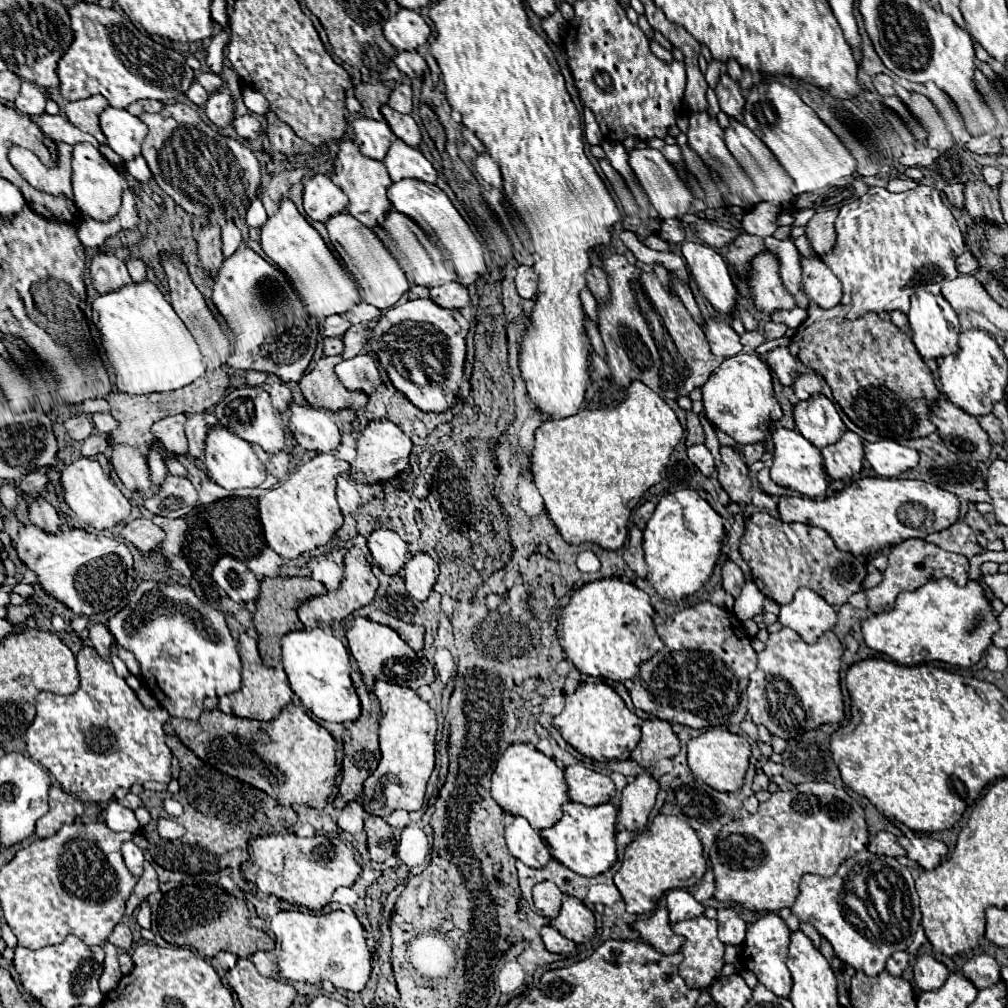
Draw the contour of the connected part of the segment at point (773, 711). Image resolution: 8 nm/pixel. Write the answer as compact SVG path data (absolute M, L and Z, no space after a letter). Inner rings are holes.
M781 628L777 634L769 634L767 648L759 652L759 666L749 676L749 704L747 710L755 724L765 724L771 734L781 736L785 740L801 734L805 730L813 730L827 722L843 720L843 698L839 686L839 668L841 668L843 646L833 632L825 632L815 644L807 644L795 630Z

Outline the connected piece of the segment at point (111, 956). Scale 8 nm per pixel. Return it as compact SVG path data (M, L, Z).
M105 942L103 950L105 950L105 968L99 978L99 988L103 994L109 994L109 990L113 990L117 986L117 982L121 978L121 970L117 964L117 948L113 944Z

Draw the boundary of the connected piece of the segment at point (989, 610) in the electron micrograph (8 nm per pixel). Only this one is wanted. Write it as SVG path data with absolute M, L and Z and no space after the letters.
M939 578L913 592L903 592L897 596L893 610L873 614L863 622L865 644L905 666L933 660L963 668L975 666L997 630L997 612L987 598L985 586L979 580L957 586L951 578Z

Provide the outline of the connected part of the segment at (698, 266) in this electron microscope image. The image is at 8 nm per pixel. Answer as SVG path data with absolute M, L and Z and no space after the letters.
M685 240L681 252L687 260L689 272L697 286L717 312L733 312L737 302L737 288L729 276L725 260L709 246Z

